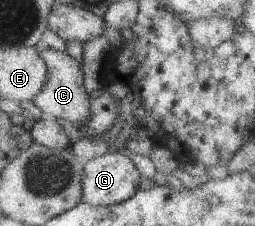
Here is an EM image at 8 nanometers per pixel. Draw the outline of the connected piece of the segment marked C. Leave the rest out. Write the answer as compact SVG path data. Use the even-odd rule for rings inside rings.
M40 45L37 47L38 56L42 58L46 65L46 82L42 90L31 99L43 116L50 116L54 119L68 120L74 127L84 124L90 116L88 110L88 93L83 85L83 68L74 58L70 58L62 50L54 50L51 47Z

